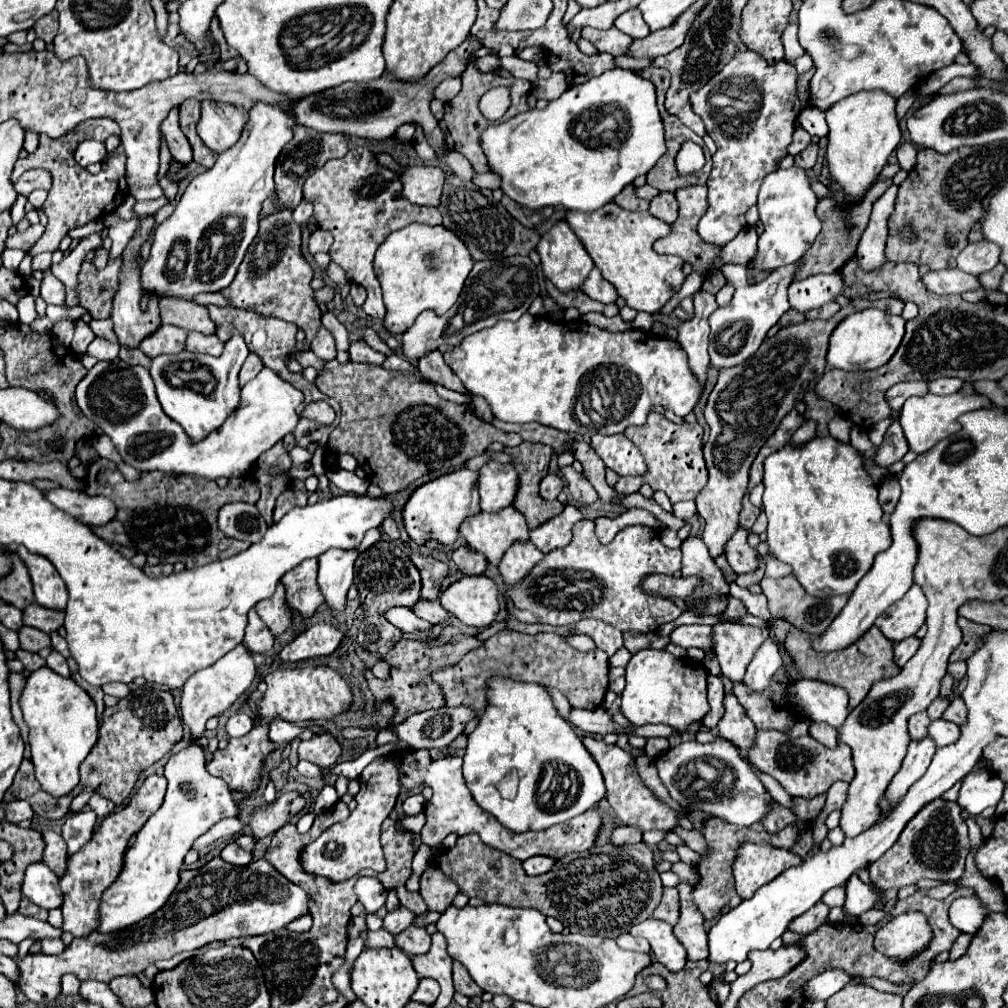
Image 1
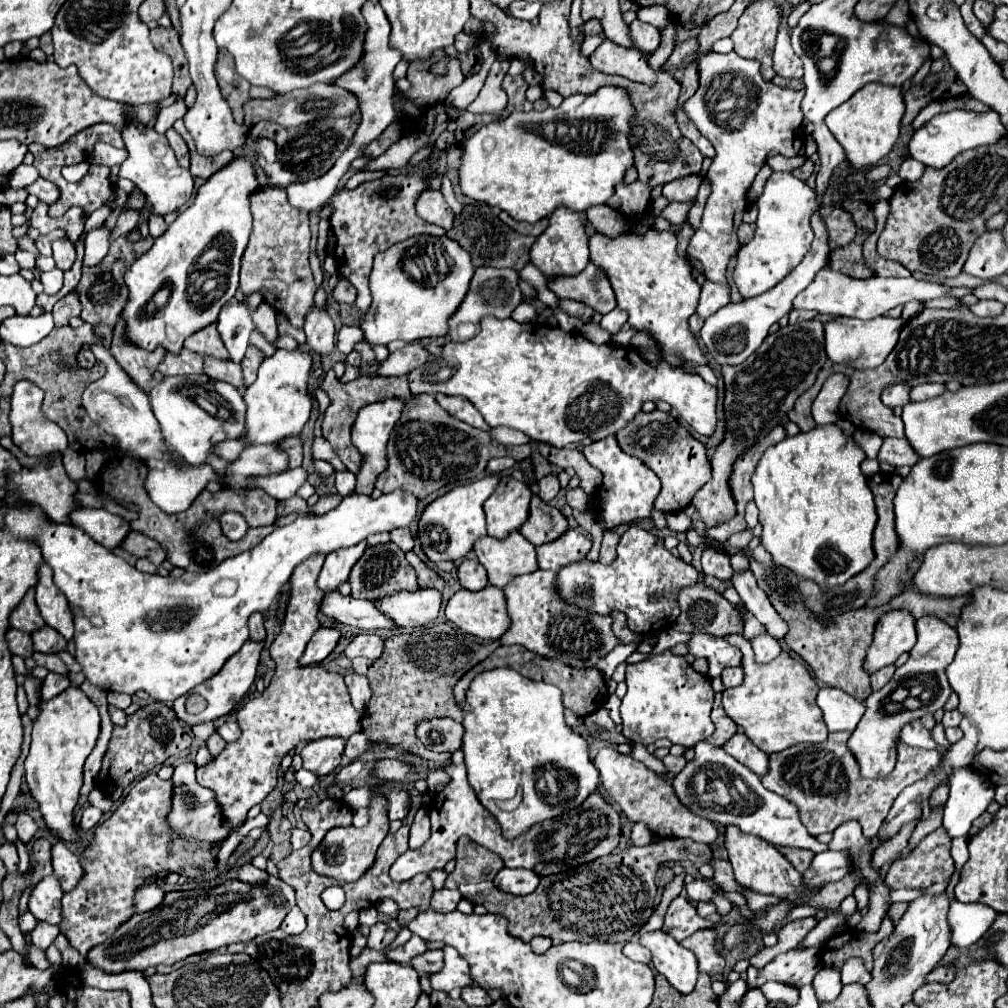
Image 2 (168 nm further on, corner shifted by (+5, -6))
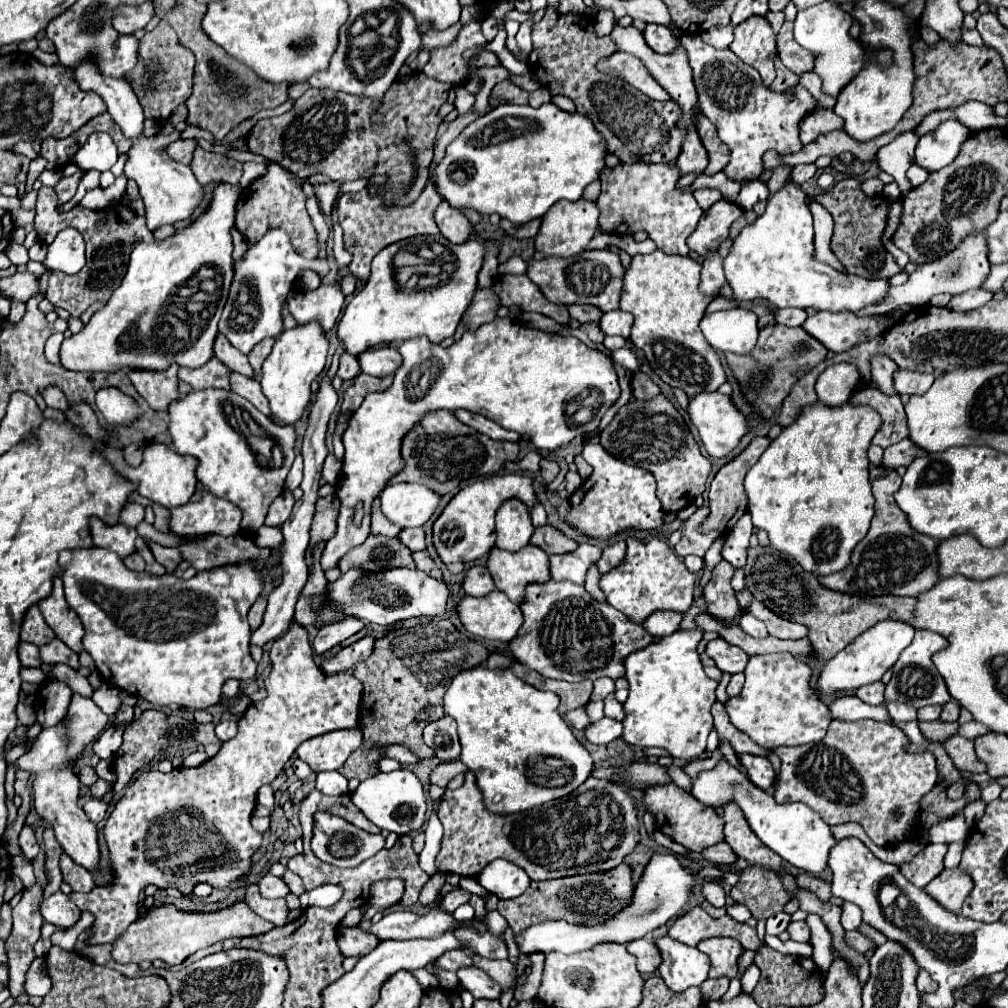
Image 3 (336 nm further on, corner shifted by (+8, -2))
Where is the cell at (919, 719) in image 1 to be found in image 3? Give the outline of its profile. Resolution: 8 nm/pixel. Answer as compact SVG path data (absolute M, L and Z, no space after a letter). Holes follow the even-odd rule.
M925 706L925 708L919 708L917 710L917 720L919 722L923 722L923 720L927 720L927 722L937 720L939 714L941 714L941 710L943 710L943 706Z

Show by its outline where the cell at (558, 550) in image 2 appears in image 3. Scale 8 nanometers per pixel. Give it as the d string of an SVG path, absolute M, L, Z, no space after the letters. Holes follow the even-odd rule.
M581 542L571 554L551 556L551 576L553 580L569 580L575 584L585 584L585 576L593 564L601 558L601 548Z

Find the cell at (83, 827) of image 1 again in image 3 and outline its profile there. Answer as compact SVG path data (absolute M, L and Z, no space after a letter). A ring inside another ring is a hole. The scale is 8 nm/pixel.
M89 800L89 802L83 806L85 814L87 814L95 824L101 822L101 820L107 816L107 808L109 808L109 804L107 804L105 800Z

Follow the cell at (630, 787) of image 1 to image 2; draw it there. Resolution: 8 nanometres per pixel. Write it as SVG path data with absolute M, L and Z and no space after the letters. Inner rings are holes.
M606 746L596 754L594 766L600 772L602 788L604 788L606 796L610 798L610 802L620 806L620 810L626 814L626 818L630 822L644 822L648 826L648 830L660 838L692 838L692 840L704 842L704 844L712 844L716 840L716 836L718 836L716 826L710 820L700 818L700 816L692 814L690 810L686 810L678 802L672 786L666 780L656 778L656 774L652 770L648 770L642 762L638 762L626 754L620 754L614 746ZM656 786L658 786L658 806L656 806L656 798L654 798Z

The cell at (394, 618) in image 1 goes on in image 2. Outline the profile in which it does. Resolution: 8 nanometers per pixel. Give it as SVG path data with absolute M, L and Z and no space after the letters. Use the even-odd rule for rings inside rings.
M338 590L324 594L320 610L330 618L360 630L378 630L378 628L396 630L398 628L386 614L380 614L380 610L376 610L376 606L370 600L356 600L352 596L342 596Z

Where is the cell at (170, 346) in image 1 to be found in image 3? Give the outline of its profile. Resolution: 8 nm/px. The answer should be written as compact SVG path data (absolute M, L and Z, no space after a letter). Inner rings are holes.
M211 358L203 368L191 370L191 368L179 368L179 378L187 384L191 384L193 390L207 390L207 388L221 388L231 390L229 386L229 374L231 370L223 366L217 358Z

